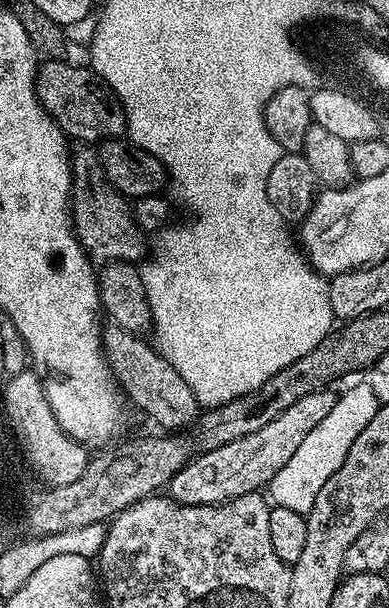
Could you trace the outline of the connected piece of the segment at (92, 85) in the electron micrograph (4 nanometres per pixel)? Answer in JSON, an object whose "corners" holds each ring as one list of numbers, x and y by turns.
{"corners":[[44,60,39,63,36,76,36,95,60,129,69,139,80,144,99,144,125,133,124,109,116,95,105,86,87,65,75,66,69,60]]}

